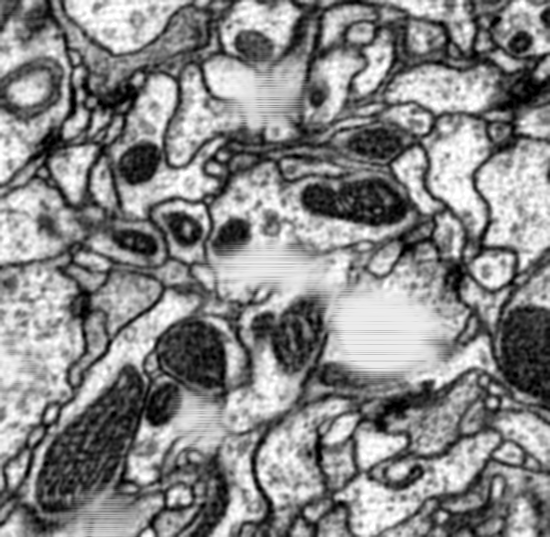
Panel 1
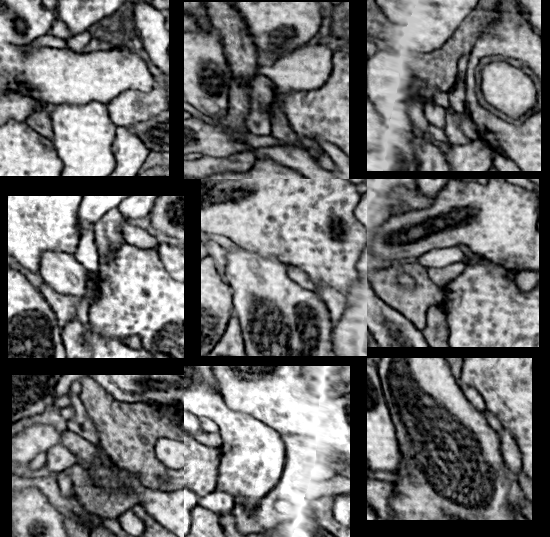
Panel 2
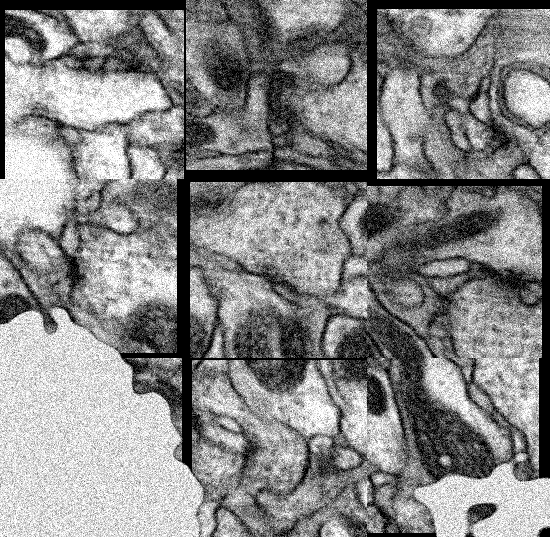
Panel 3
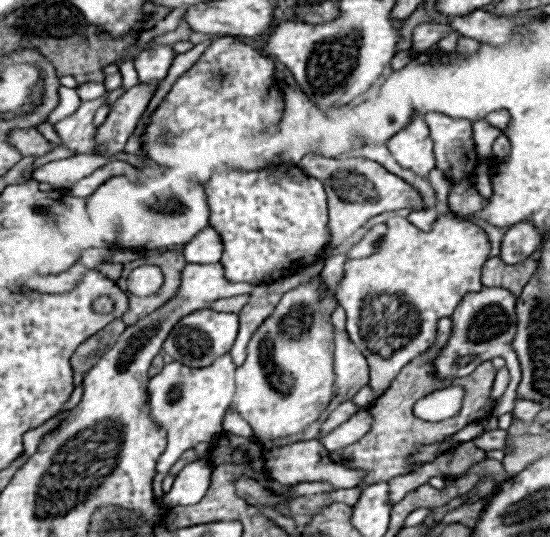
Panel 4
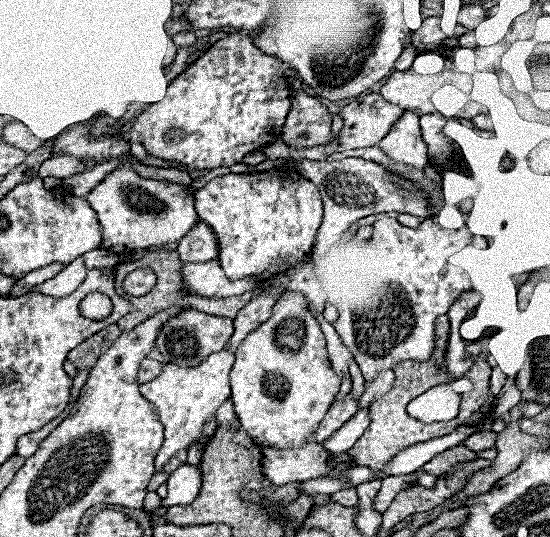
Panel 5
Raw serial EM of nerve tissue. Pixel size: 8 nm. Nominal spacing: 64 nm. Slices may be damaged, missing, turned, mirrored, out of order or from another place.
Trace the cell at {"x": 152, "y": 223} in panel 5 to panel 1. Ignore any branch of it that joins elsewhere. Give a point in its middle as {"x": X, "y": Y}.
{"x": 186, "y": 226}

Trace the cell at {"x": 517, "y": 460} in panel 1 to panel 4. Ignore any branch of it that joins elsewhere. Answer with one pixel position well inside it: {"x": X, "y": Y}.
{"x": 491, "y": 440}

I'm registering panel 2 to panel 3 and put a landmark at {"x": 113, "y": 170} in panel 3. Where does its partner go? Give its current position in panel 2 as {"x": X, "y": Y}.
{"x": 97, "y": 148}

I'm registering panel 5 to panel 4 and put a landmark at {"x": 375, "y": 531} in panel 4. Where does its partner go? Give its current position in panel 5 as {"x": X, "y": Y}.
{"x": 369, "y": 534}

